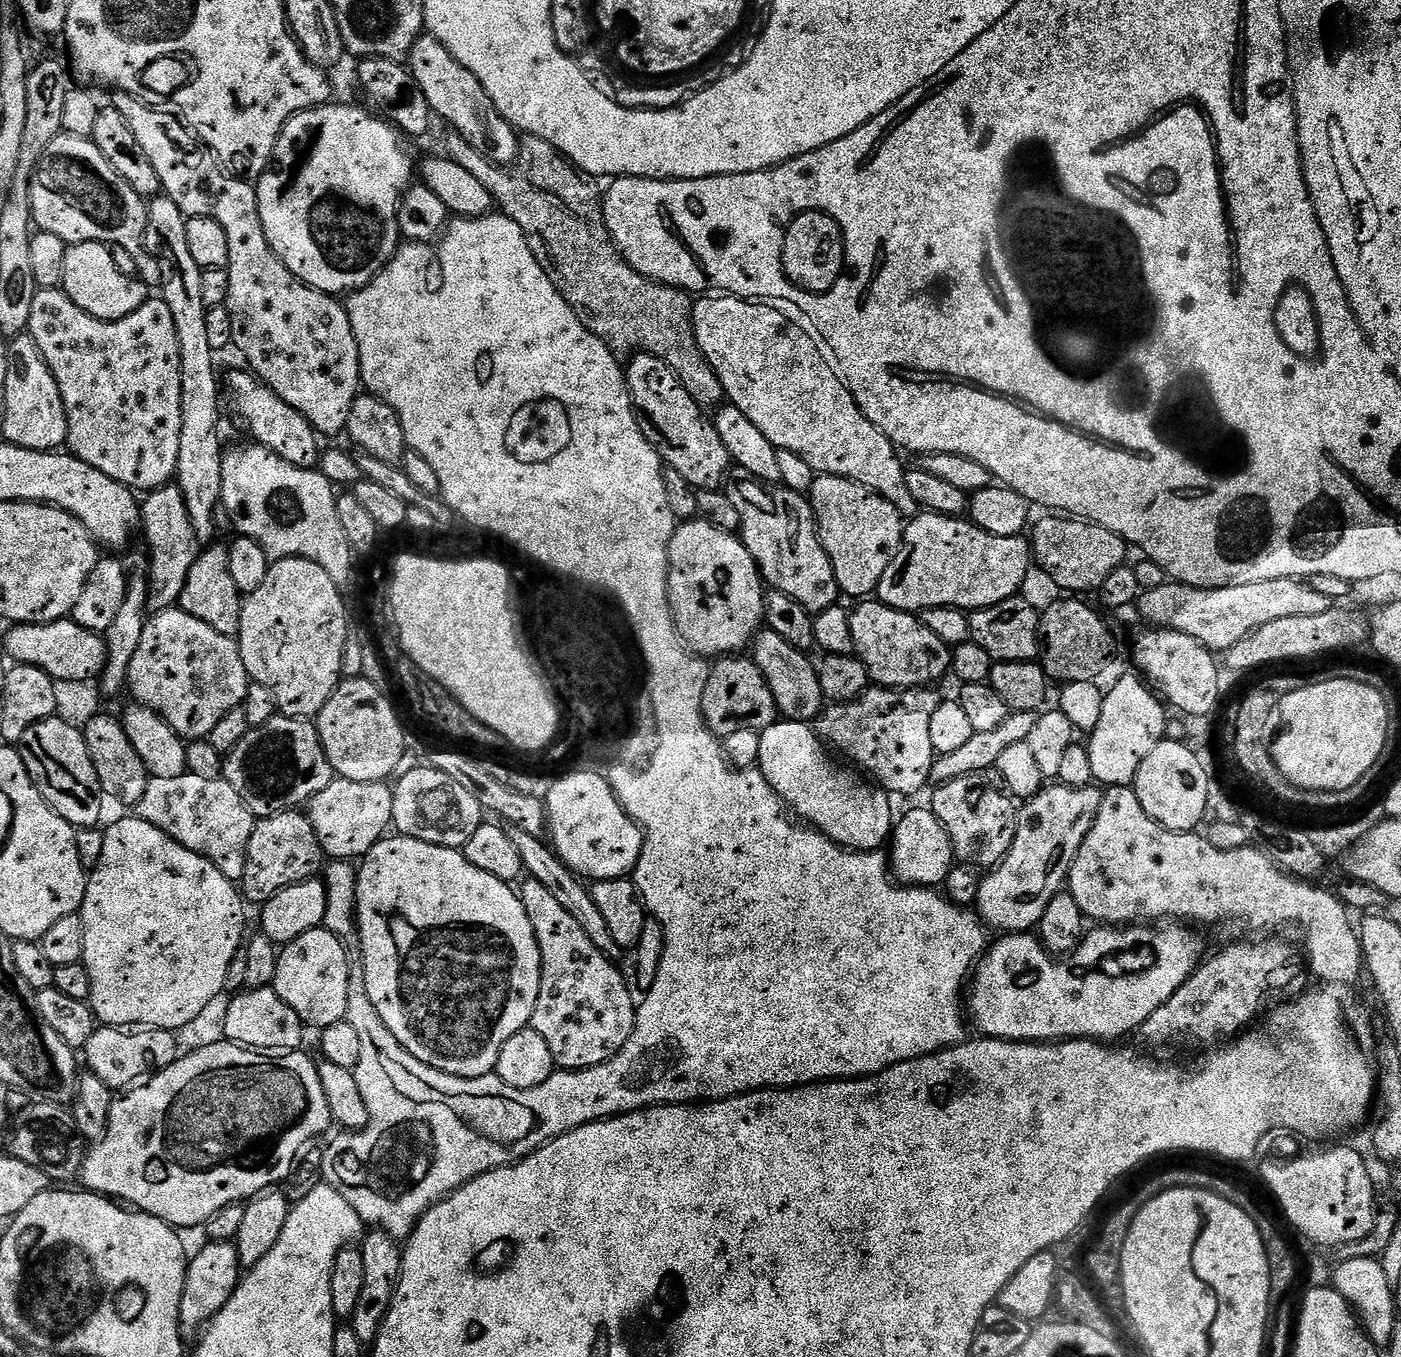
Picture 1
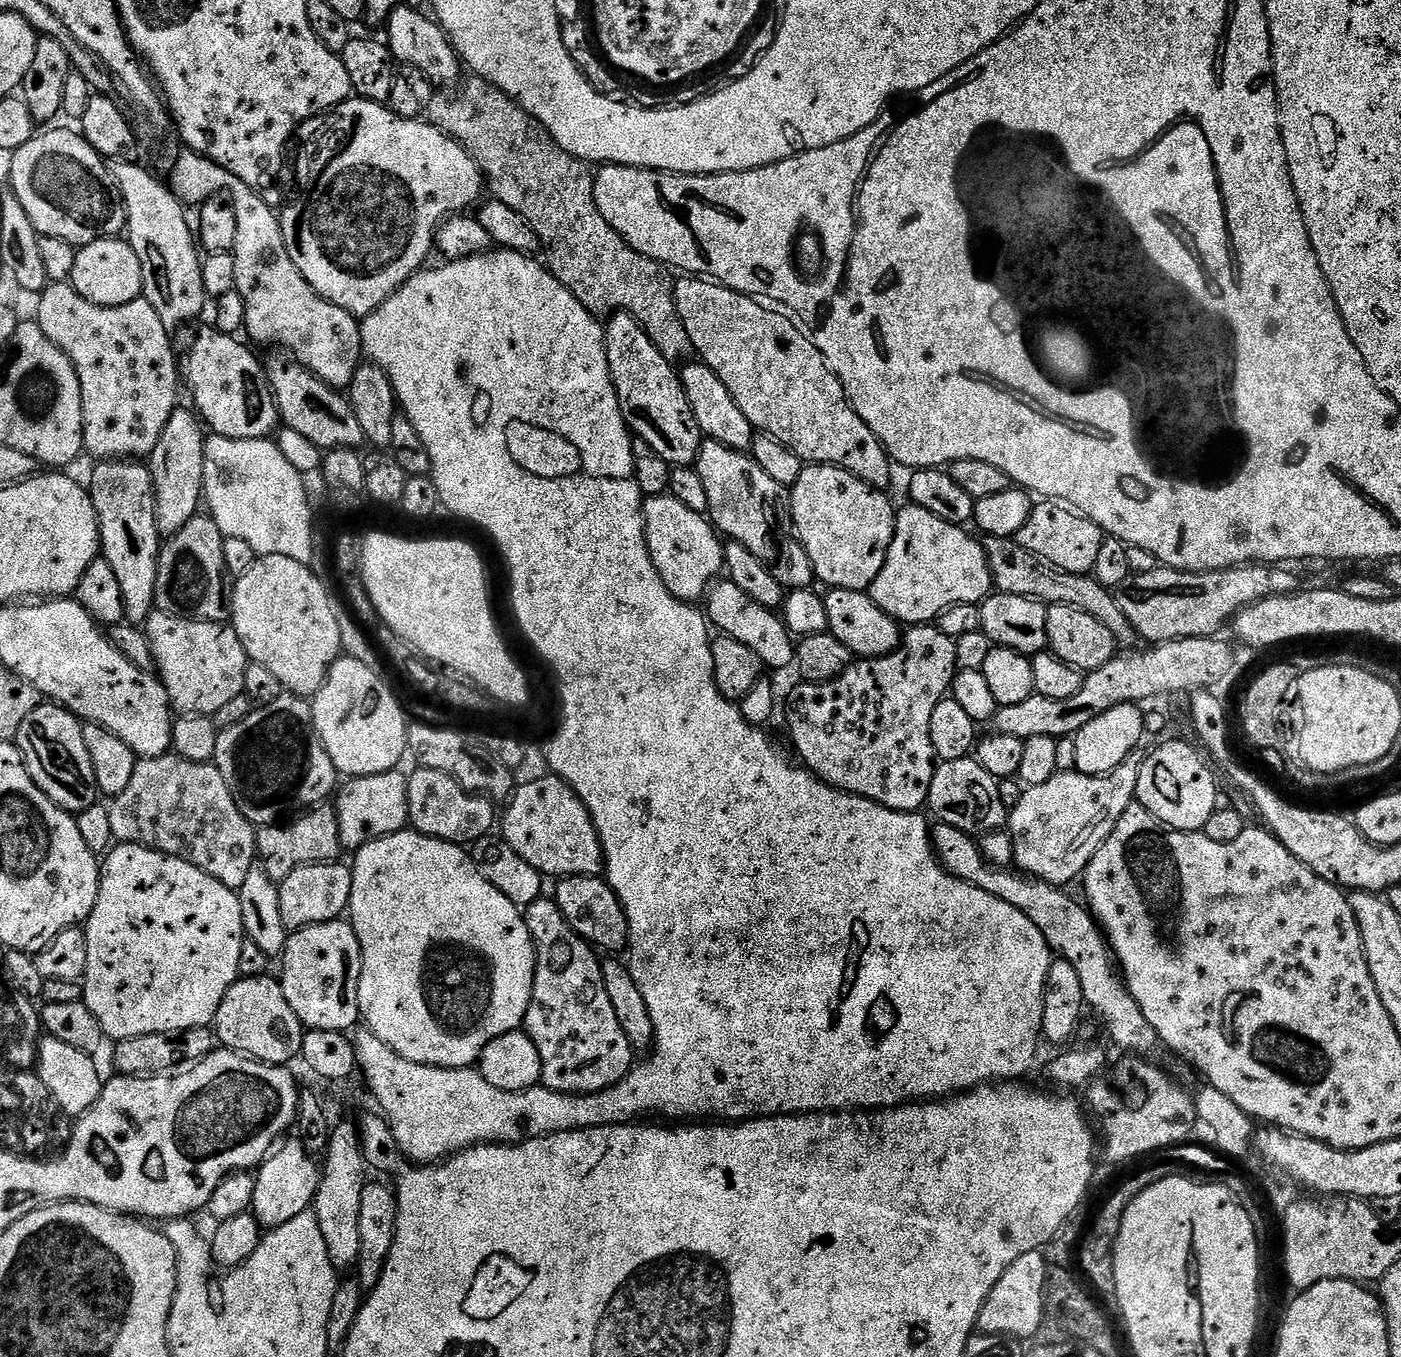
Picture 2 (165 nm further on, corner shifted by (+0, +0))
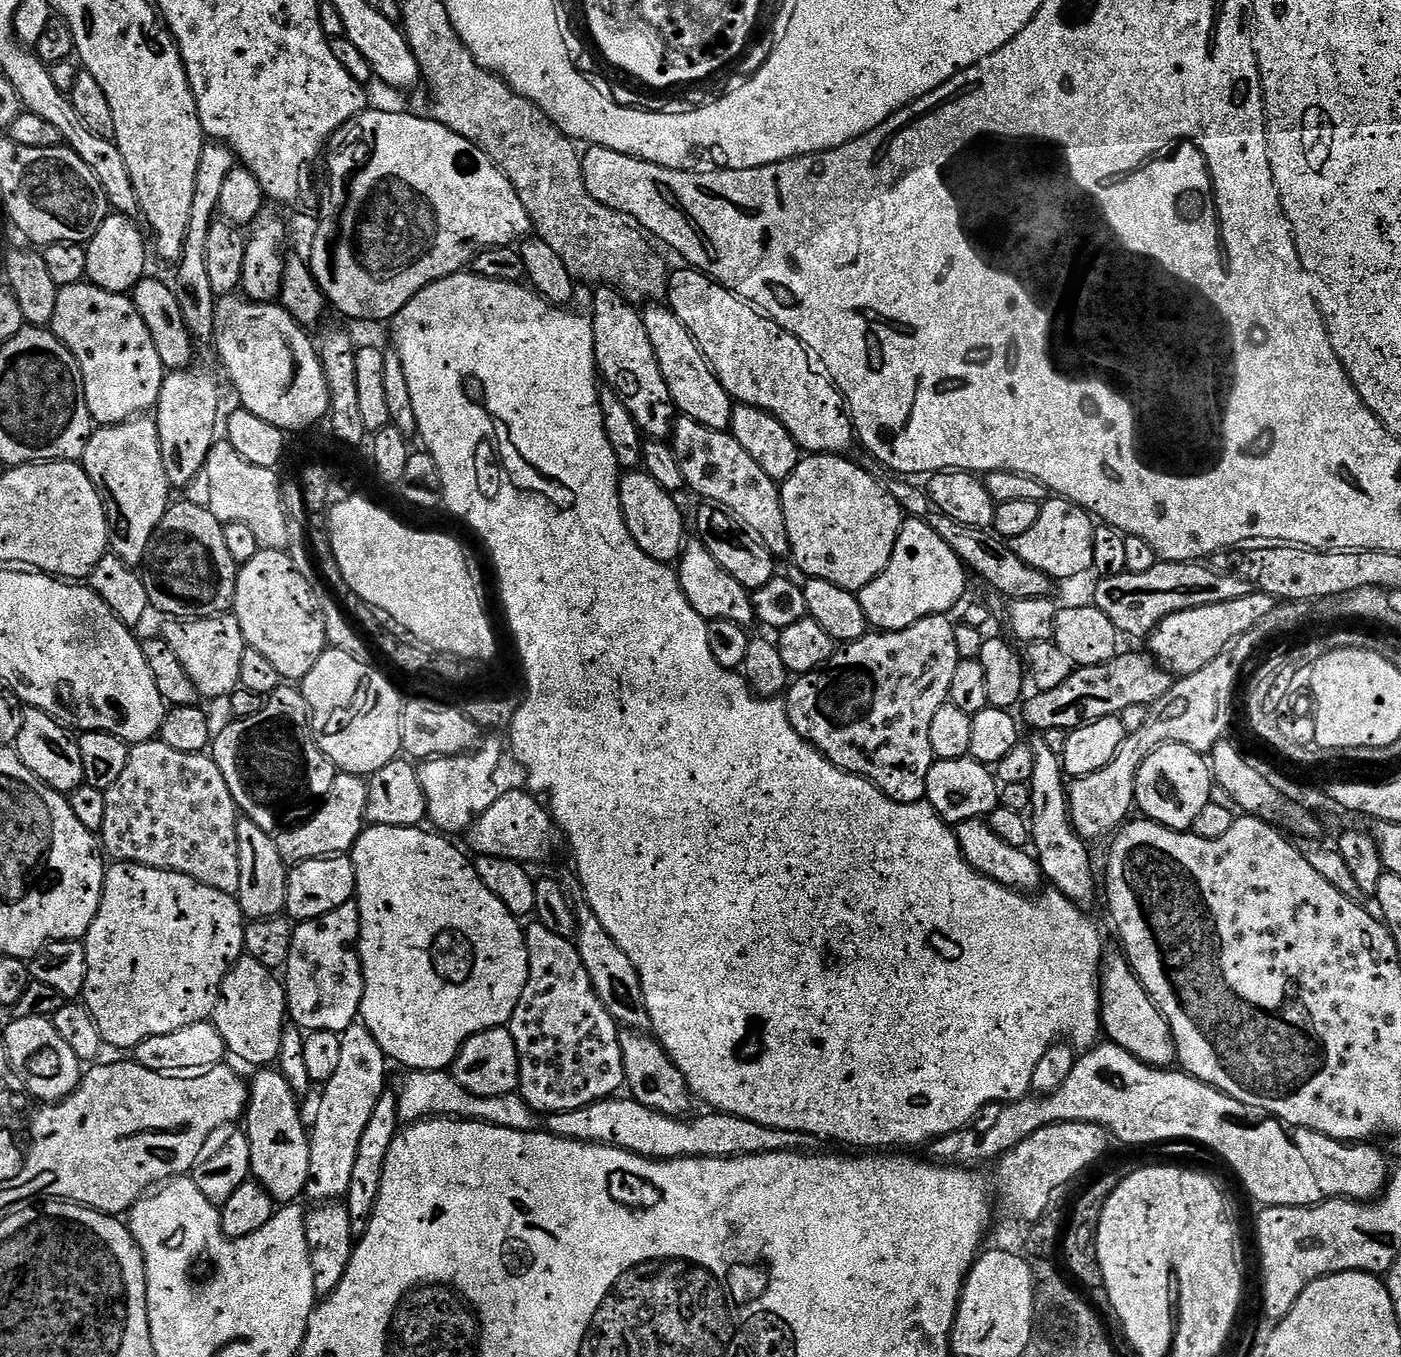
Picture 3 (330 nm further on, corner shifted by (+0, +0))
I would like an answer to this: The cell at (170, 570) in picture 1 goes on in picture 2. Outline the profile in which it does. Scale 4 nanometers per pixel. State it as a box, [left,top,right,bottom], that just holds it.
[150,407,206,526]

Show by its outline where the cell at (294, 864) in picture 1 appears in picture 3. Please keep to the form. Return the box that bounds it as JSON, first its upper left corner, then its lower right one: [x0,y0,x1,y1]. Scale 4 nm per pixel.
[275,772,368,866]

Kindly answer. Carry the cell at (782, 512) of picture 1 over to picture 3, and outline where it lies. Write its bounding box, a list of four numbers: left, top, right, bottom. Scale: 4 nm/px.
[670,416,790,558]

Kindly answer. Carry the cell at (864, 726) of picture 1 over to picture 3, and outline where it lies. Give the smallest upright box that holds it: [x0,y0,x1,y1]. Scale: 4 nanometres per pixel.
[786,615,961,804]

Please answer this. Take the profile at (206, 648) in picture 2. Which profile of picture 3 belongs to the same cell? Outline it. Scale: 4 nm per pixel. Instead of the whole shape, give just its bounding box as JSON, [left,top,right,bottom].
[162,614,245,697]

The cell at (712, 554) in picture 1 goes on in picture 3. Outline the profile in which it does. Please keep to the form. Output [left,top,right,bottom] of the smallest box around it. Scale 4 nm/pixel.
[620,470,686,564]

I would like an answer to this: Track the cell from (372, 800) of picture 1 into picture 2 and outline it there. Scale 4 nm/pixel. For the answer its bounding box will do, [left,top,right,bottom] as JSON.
[334,770,409,850]

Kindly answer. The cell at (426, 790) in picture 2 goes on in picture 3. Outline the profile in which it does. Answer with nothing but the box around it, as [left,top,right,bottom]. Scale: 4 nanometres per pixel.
[417,739,506,834]

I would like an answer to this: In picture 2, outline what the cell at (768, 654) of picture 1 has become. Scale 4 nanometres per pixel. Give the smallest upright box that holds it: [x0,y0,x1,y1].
[706,578,796,669]

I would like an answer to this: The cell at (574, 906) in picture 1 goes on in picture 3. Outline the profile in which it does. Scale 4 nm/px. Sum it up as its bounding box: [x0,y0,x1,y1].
[620,1031,694,1117]

